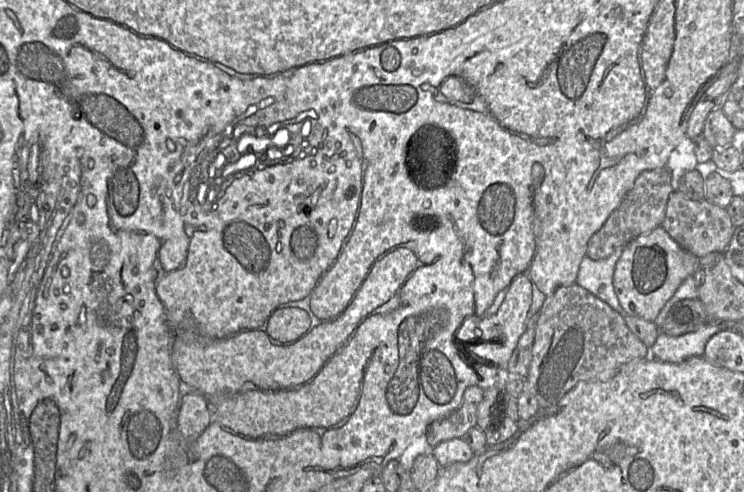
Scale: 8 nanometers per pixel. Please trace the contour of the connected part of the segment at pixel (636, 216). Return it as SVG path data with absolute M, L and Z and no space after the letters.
M666 166L641 172L620 205L589 239L586 255L592 260L605 259L618 247L625 247L636 237L661 226L665 218L669 195L674 191L671 177L671 172Z

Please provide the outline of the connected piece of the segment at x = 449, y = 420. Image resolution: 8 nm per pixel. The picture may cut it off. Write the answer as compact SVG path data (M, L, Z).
M473 385L465 389L458 409L450 415L432 422L425 432L427 442L434 448L443 441L462 438L477 425L477 411L484 396L484 389Z

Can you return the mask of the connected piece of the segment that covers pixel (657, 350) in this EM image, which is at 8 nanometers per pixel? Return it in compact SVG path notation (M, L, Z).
M707 323L699 329L679 336L660 332L650 348L650 357L666 363L681 363L691 357L702 357L709 338L725 328L724 324Z

